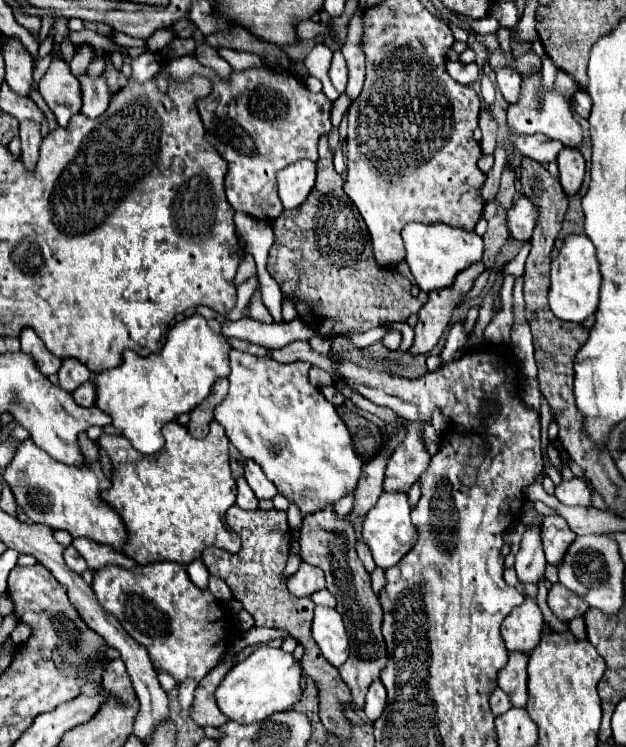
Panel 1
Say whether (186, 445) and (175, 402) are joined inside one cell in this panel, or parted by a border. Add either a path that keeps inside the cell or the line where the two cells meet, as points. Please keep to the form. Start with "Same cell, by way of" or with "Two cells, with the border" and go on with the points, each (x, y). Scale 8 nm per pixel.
Two cells, with the border (160, 451), (165, 443), (164, 436), (161, 432), (162, 427), (166, 423), (176, 420)

